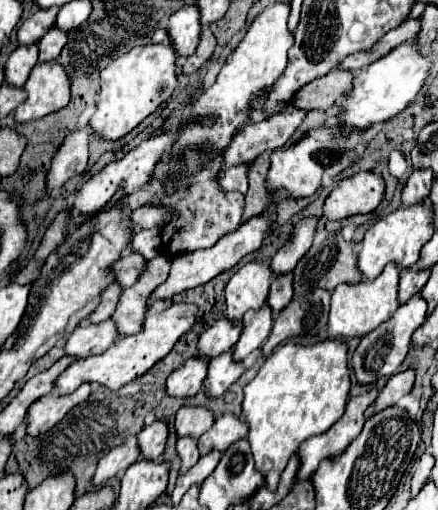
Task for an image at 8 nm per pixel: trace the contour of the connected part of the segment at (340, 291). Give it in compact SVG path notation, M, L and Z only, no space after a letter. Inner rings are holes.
M392 262L384 268L384 272L368 282L362 280L356 286L340 284L332 292L332 306L330 306L330 318L328 318L328 336L330 338L352 338L352 336L364 336L366 332L374 330L378 324L386 322L394 310L398 308L398 278L400 268Z

